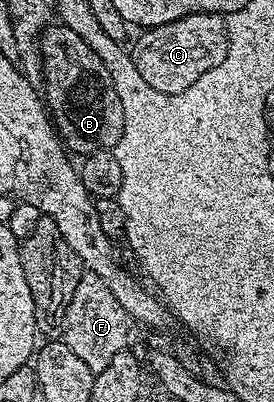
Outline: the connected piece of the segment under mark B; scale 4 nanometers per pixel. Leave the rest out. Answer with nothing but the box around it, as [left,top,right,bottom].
[41,21,123,157]

